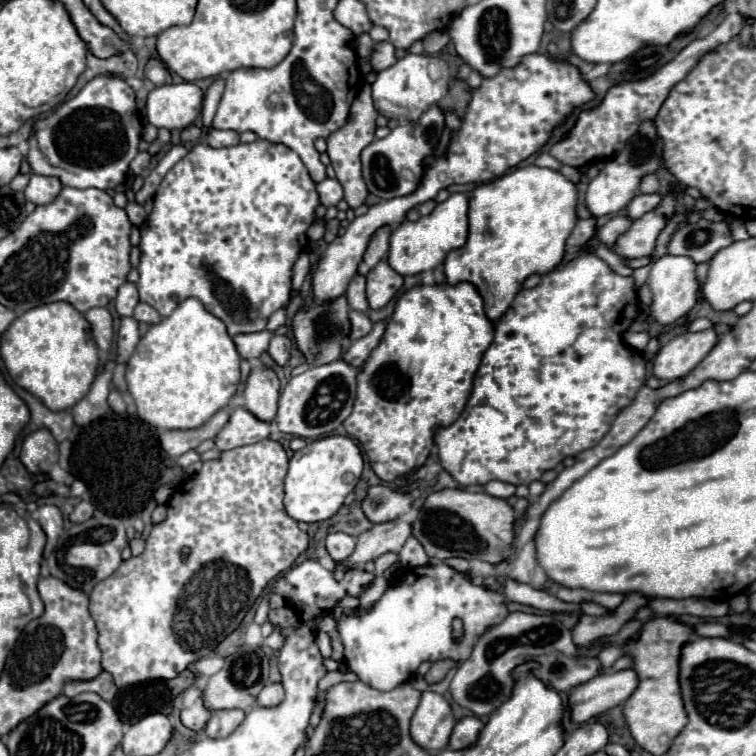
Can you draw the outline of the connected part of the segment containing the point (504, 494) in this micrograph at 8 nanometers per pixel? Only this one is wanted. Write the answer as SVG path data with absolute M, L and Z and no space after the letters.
M494 480L494 482L490 482L490 484L484 486L484 492L488 492L490 496L496 496L496 498L510 498L516 492L516 486Z

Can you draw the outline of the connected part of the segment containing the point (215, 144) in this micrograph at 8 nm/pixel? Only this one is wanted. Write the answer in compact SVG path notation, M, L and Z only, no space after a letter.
M210 130L206 134L206 142L212 146L212 148L224 148L224 146L236 146L240 140L238 140L238 132L234 130Z

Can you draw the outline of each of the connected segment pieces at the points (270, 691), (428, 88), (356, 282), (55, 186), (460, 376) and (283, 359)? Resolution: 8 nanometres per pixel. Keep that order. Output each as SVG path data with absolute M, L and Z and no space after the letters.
M266 684L262 692L258 694L256 704L258 706L278 706L284 700L284 688L282 684Z
M406 54L406 56L398 58L396 64L392 64L390 68L376 74L376 80L372 84L374 108L378 110L378 114L384 114L386 118L414 122L422 116L422 112L426 112L426 108L430 108L430 104L440 102L440 98L448 90L448 78L450 78L448 66L442 58L428 56L428 54L426 56Z
M356 274L352 278L352 282L348 284L346 300L348 300L348 306L352 310L358 310L358 312L368 310L368 304L366 304L366 278L362 274Z
M32 174L30 182L24 190L24 196L28 202L34 202L34 204L50 204L58 196L60 190L62 190L60 180L54 180L50 176Z
M458 282L458 284L432 284L432 286L426 286L426 284L418 284L410 290L406 290L398 300L396 300L396 306L394 306L394 314L390 316L388 324L386 324L386 330L384 330L384 336L380 340L380 344L370 352L368 360L362 364L358 376L356 376L356 382L358 382L358 388L356 388L356 400L354 400L354 410L352 414L344 420L344 428L346 432L356 438L368 460L370 460L370 466L372 470L384 480L384 482L392 482L396 476L404 476L408 472L412 472L414 468L422 466L430 454L430 448L434 446L434 428L438 426L446 426L446 424L452 424L464 410L466 406L466 400L470 398L470 390L472 390L472 382L474 382L474 374L482 362L482 356L486 352L486 348L490 346L490 340L494 338L494 322L486 316L484 312L484 302L482 302L482 296L478 294L476 286L470 284L470 282Z
M274 334L272 340L270 340L270 346L268 346L268 352L270 352L270 356L274 358L276 364L284 366L288 362L290 348L292 348L290 336L286 336L286 334Z

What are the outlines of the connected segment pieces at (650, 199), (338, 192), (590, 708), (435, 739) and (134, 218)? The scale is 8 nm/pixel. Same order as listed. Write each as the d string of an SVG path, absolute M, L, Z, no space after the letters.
M638 194L628 204L628 216L632 220L636 220L638 216L644 216L646 212L656 210L660 206L660 202L662 202L660 194Z
M326 178L322 182L316 184L316 192L320 196L320 204L322 206L336 206L340 200L342 200L342 186L338 180L332 180L332 178Z
M634 668L598 674L594 680L576 686L570 692L570 708L574 722L586 722L630 698L638 686Z
M424 692L410 720L412 740L426 752L440 752L448 746L450 728L454 728L450 704L436 692Z
M148 200L146 204L136 204L136 202L130 202L126 206L126 214L130 218L132 224L136 226L142 226L142 222L148 218L148 214L152 212L152 200Z

